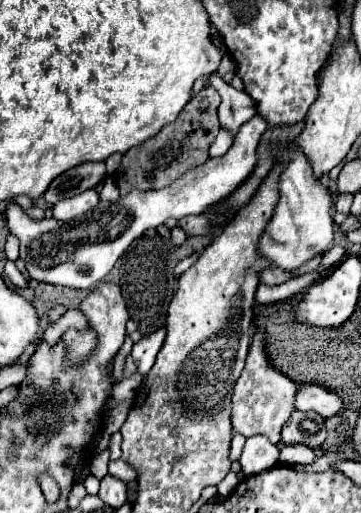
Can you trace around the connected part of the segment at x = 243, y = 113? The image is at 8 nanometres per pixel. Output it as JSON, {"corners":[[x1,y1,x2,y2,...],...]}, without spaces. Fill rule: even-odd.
{"corners":[[218,72,210,76,210,86,214,86,222,96,223,111,218,111,220,126,228,129,232,136,236,136,240,126,248,122,254,114,252,100,244,92,230,88,230,84,224,82]]}

